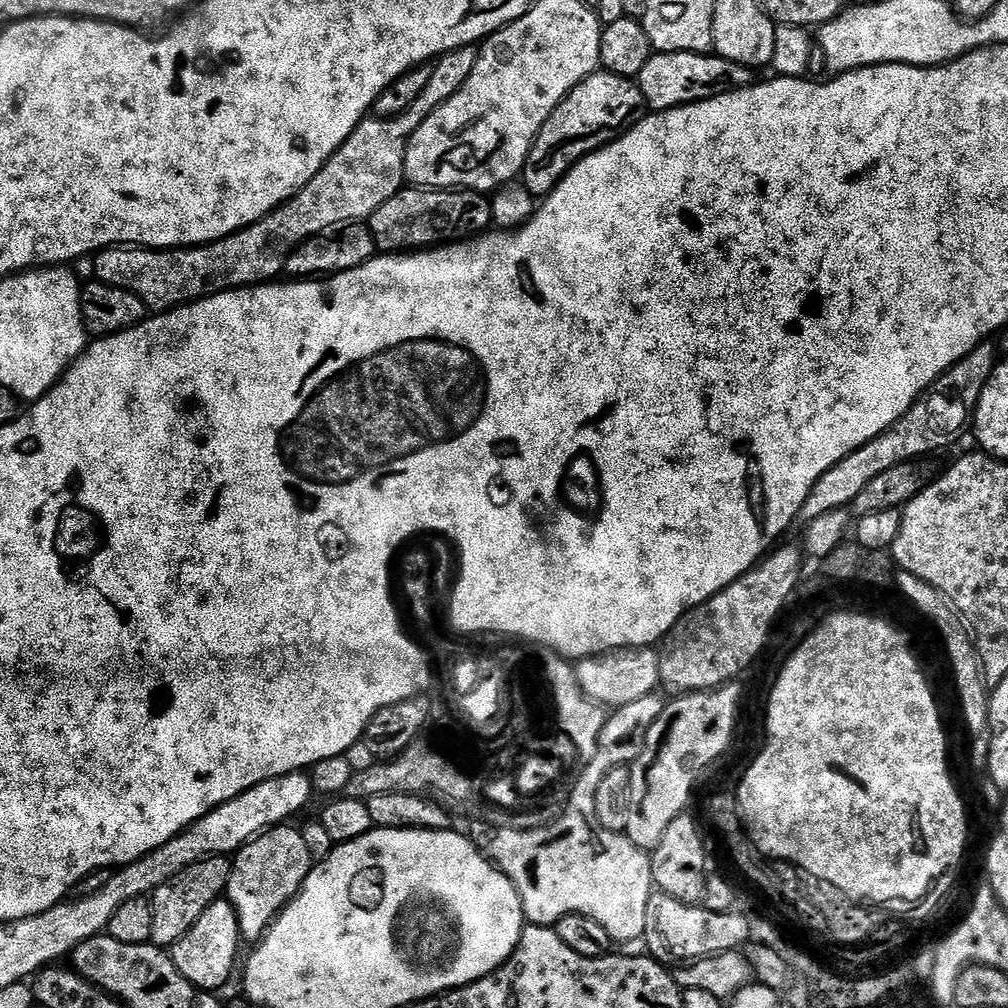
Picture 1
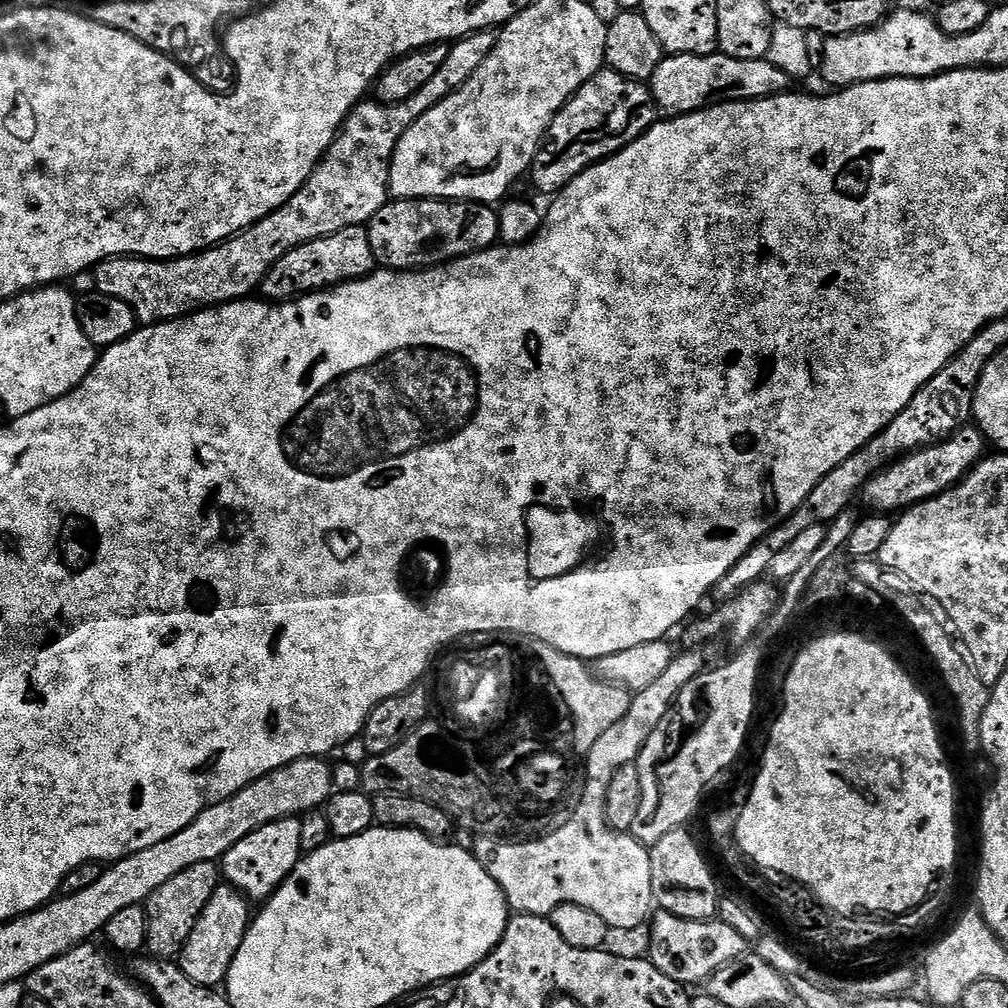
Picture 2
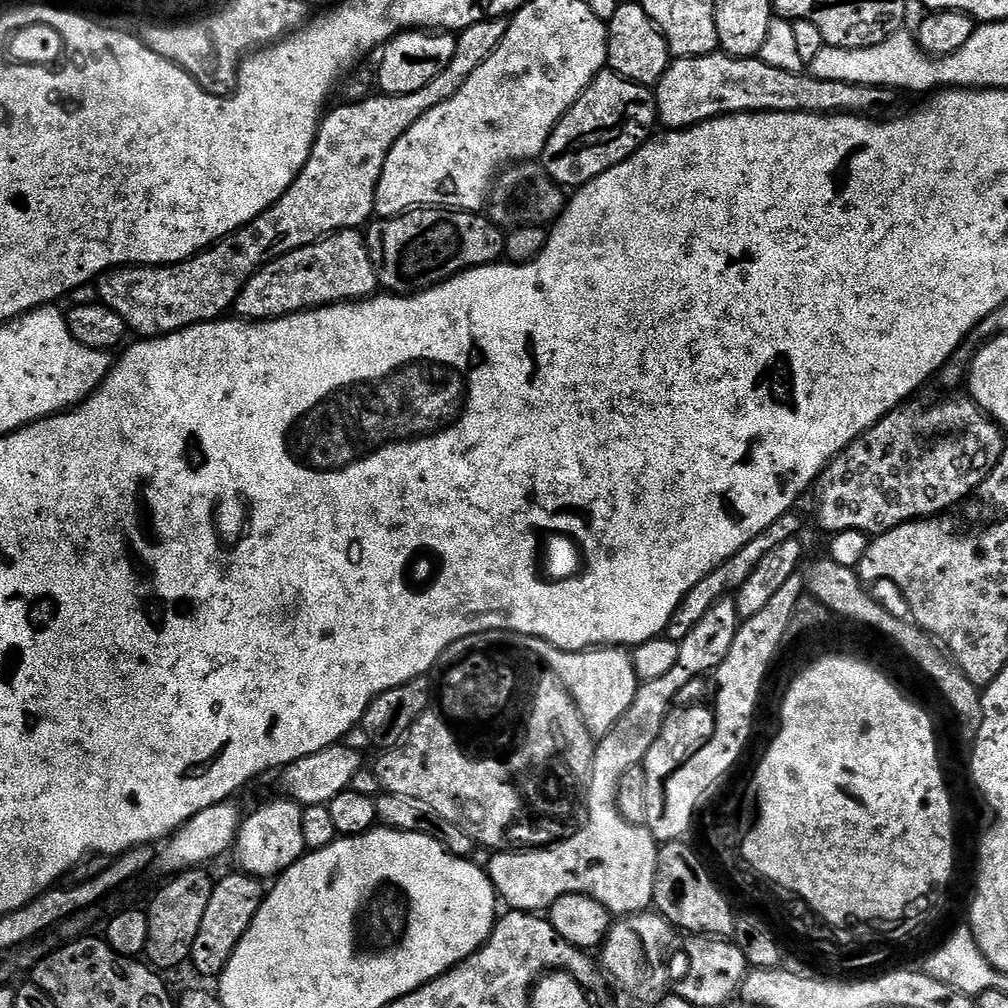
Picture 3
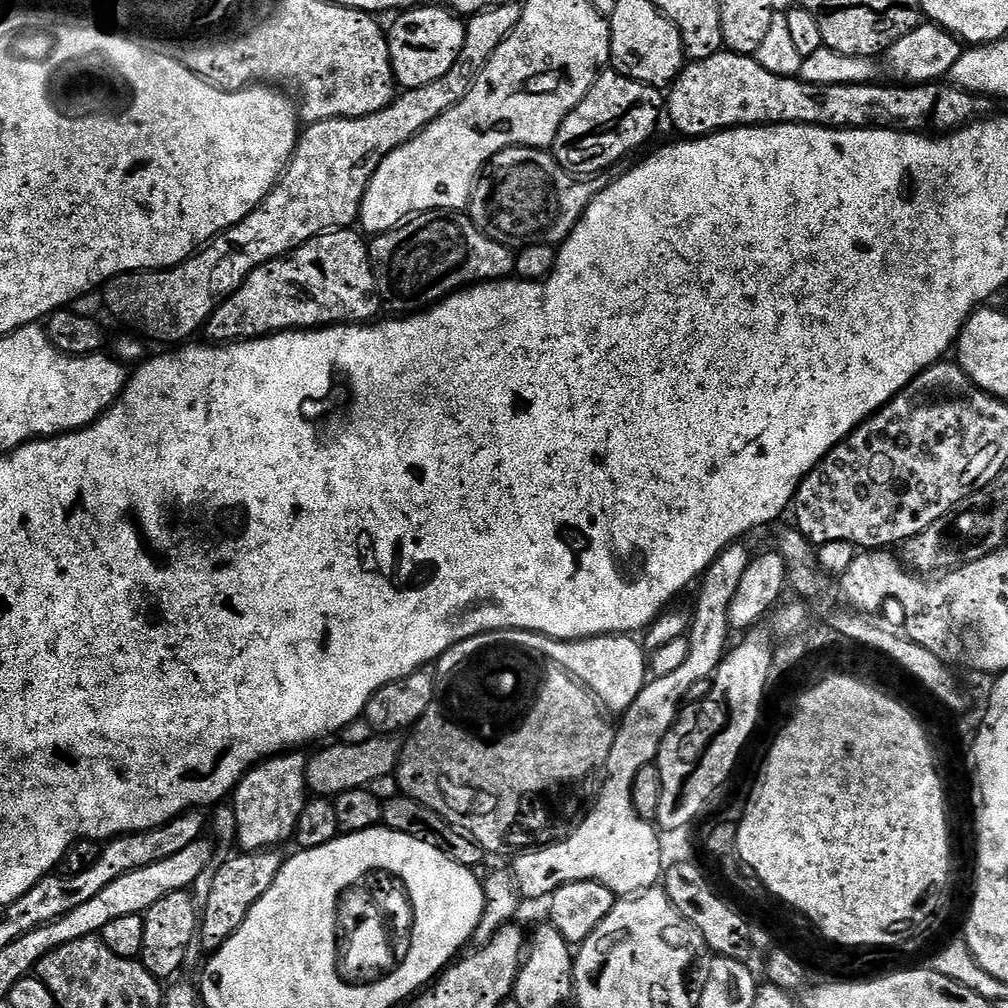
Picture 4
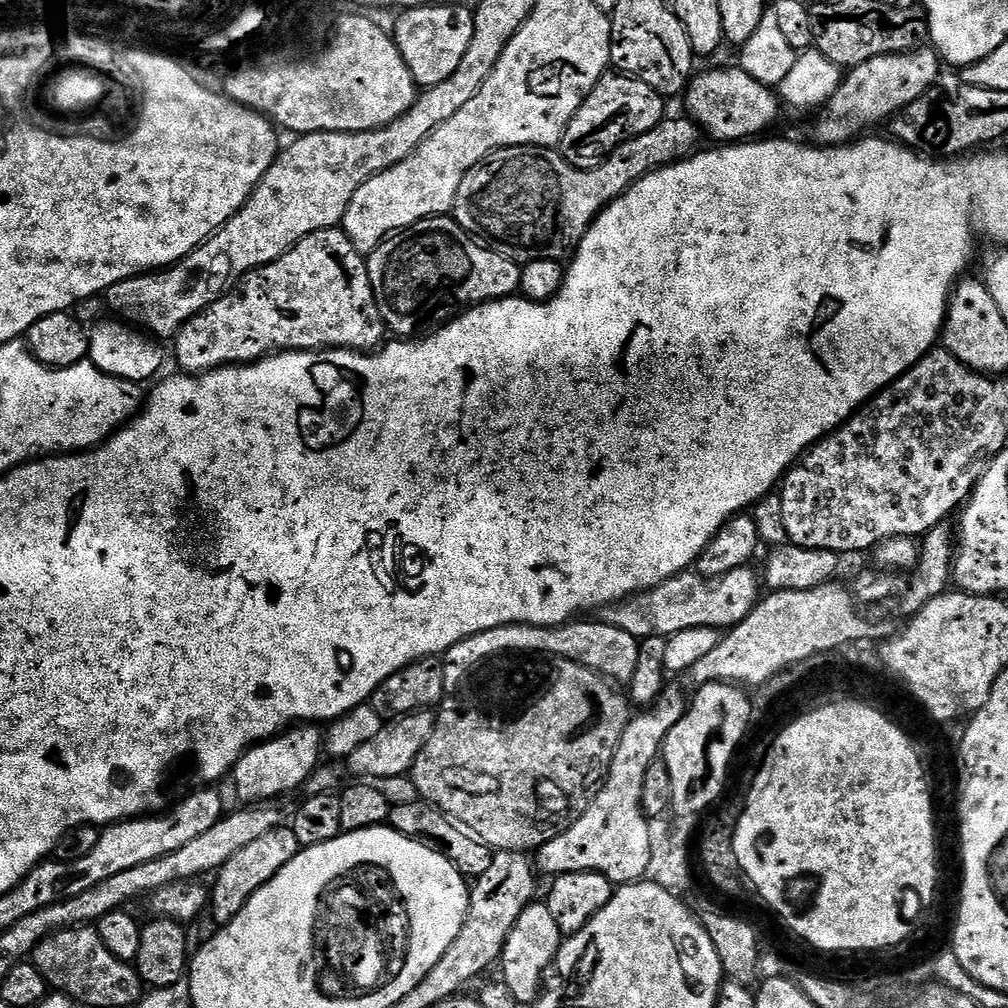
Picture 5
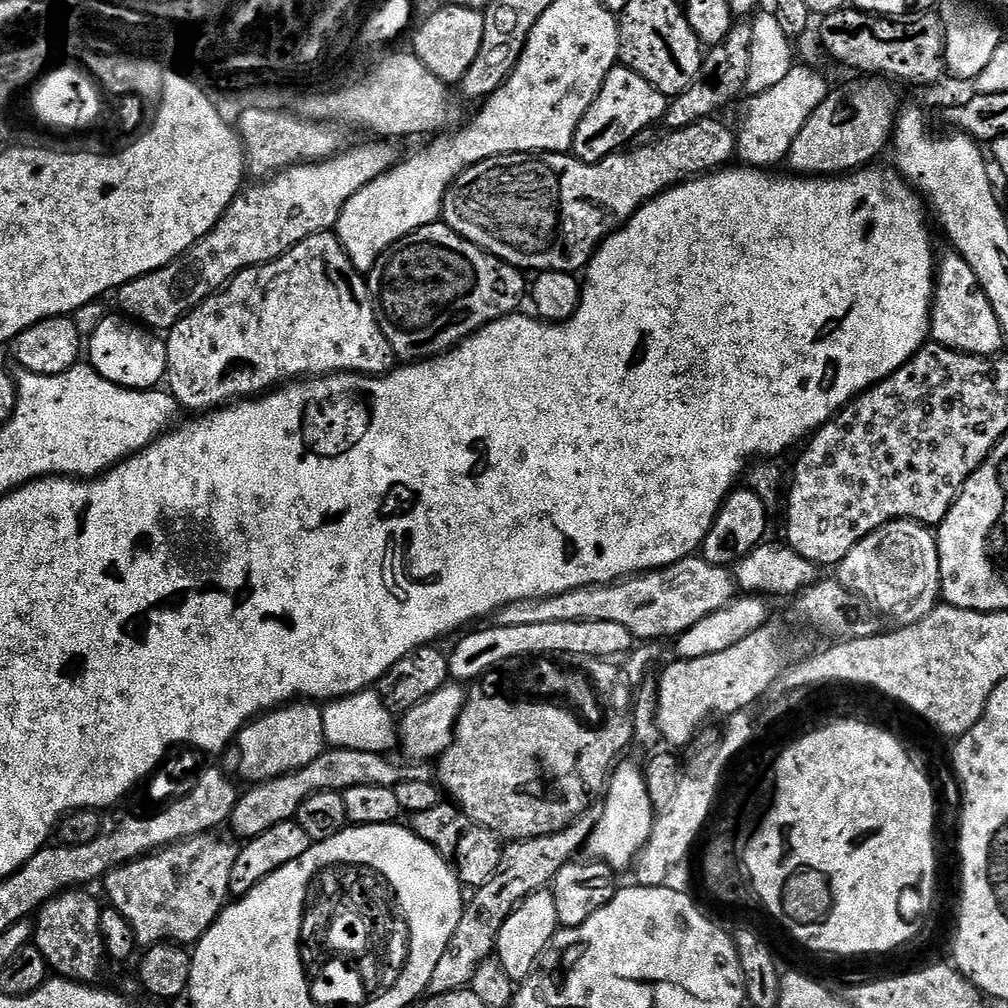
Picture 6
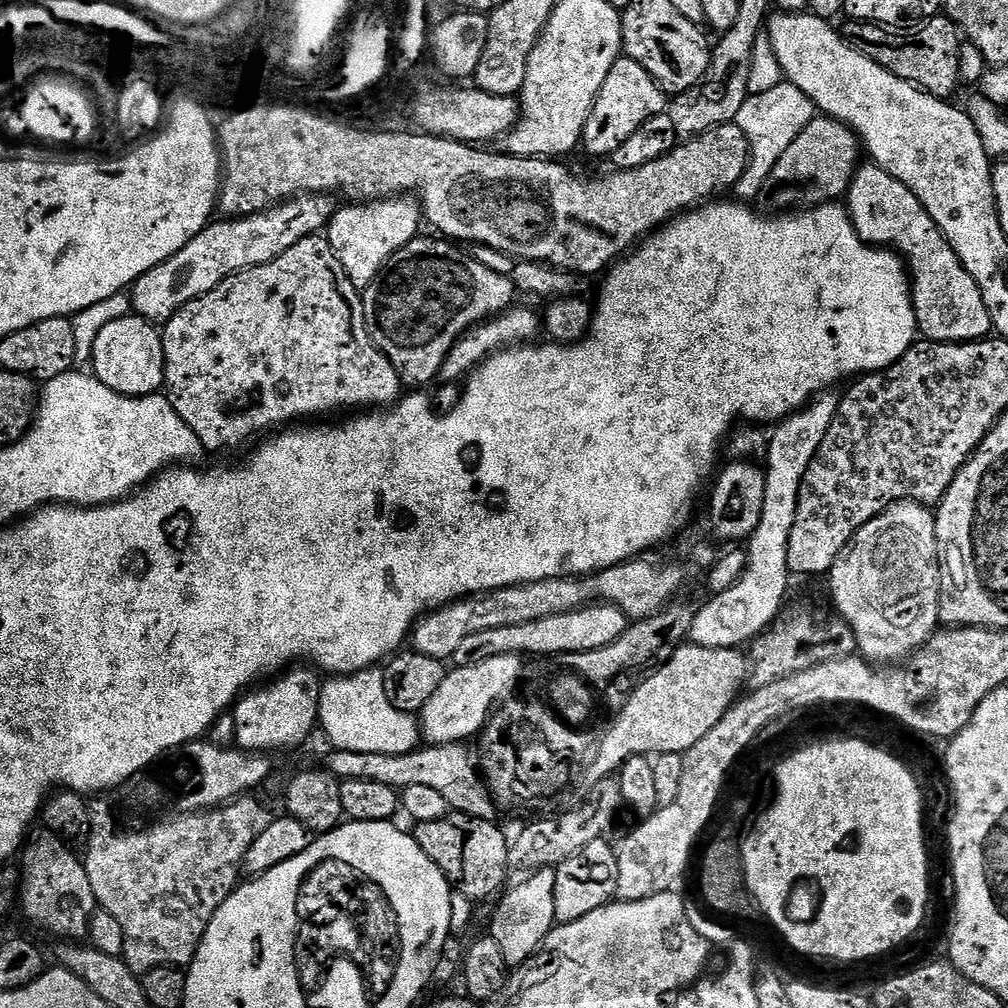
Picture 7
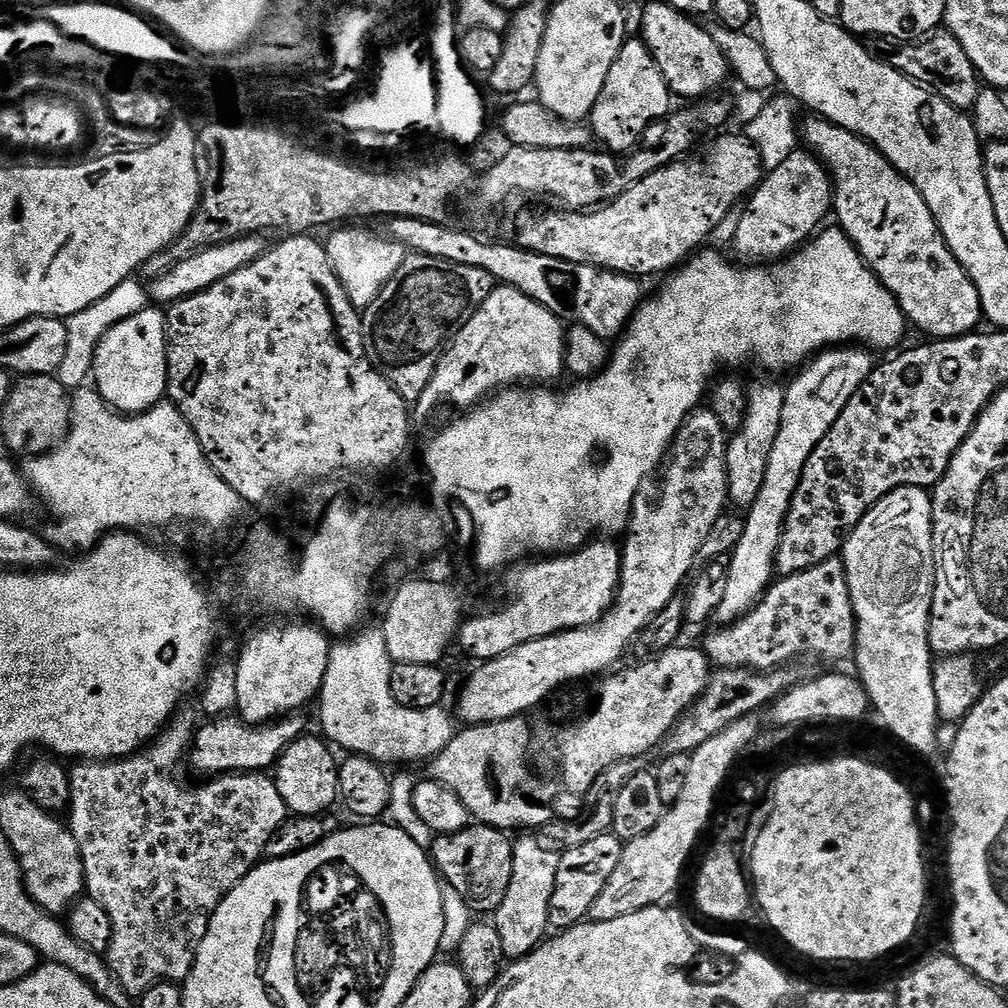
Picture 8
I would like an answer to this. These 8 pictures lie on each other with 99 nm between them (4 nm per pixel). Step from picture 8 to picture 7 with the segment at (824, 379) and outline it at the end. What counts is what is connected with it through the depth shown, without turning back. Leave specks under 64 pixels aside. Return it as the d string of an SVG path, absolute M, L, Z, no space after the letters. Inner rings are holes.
M829 390L813 399L807 408L793 412L786 420L781 420L771 429L768 442L768 456L766 459L766 490L762 502L762 522L758 522L758 530L754 530L752 539L746 544L746 571L730 590L717 592L704 605L696 608L696 617L688 631L688 640L691 643L709 648L715 652L724 648L740 648L756 639L760 633L767 631L776 620L781 609L785 607L784 595L788 592L788 539L794 526L794 518L798 510L800 487L804 481L806 470L810 462L814 462L816 452L822 446L822 438L826 438L826 430L830 430L832 419L840 406L839 395Z

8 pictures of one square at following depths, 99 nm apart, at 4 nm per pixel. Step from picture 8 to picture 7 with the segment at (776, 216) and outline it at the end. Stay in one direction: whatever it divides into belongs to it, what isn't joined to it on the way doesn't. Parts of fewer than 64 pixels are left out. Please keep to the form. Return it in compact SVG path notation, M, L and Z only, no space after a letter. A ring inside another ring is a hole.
M817 116L778 158L774 170L770 172L766 192L770 194L771 204L776 210L790 210L843 199L860 167L860 152L862 156L860 138L843 120Z

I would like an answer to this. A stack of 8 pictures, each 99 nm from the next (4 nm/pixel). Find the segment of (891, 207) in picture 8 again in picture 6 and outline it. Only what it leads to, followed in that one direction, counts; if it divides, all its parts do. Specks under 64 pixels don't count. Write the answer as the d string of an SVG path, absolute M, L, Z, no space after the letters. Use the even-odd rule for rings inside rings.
M948 250L945 256L941 255L938 260L936 269L936 282L932 293L932 318L930 321L930 336L935 343L941 344L944 348L953 348L955 352L969 352L971 356L994 356L1001 351L1000 348L1006 344L1006 337L1002 334L1002 326L998 322L998 314L994 314L994 306L990 306L990 298L986 298L984 287L978 282L978 278L974 274L974 270L970 270L970 266L962 259L960 253L955 250Z

